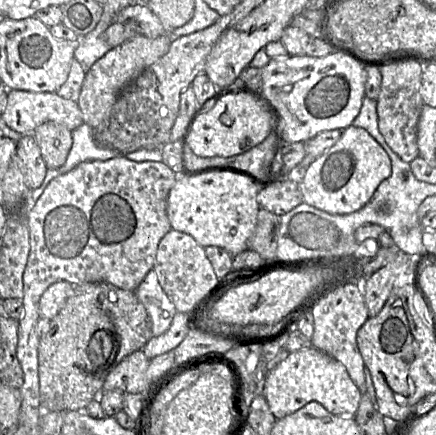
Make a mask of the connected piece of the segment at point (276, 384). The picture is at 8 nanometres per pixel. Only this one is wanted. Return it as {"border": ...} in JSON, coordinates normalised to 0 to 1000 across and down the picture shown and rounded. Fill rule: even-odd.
{"border":[[[718,795],[663,811],[622,848],[603,910],[633,963],[670,952],[716,922],[734,926],[764,954],[812,959],[828,920],[828,903],[787,837]]]}

